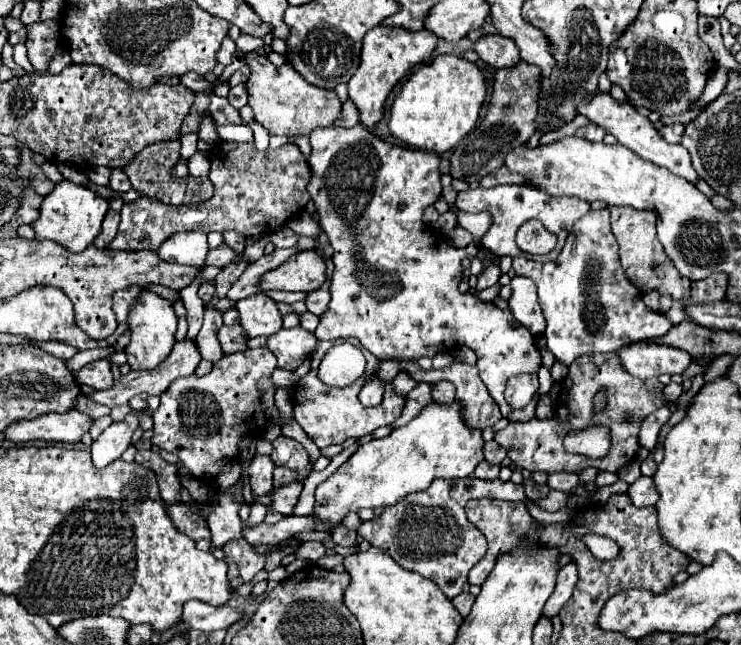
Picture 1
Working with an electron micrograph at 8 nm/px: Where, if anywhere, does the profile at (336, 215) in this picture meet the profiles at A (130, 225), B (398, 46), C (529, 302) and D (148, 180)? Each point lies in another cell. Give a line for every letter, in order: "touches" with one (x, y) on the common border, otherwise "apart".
A: touches (310, 178)
B: touches (365, 126)
C: touches (528, 329)
D: apart

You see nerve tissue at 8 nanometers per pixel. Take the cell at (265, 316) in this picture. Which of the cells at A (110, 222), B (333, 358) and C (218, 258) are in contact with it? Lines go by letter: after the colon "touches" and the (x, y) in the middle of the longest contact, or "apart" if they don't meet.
A: apart
B: apart
C: apart

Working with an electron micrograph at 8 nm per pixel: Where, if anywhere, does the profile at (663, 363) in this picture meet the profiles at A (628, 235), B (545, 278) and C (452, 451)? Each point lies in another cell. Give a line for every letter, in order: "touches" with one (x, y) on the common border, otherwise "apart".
A: apart
B: touches (631, 343)
C: apart

